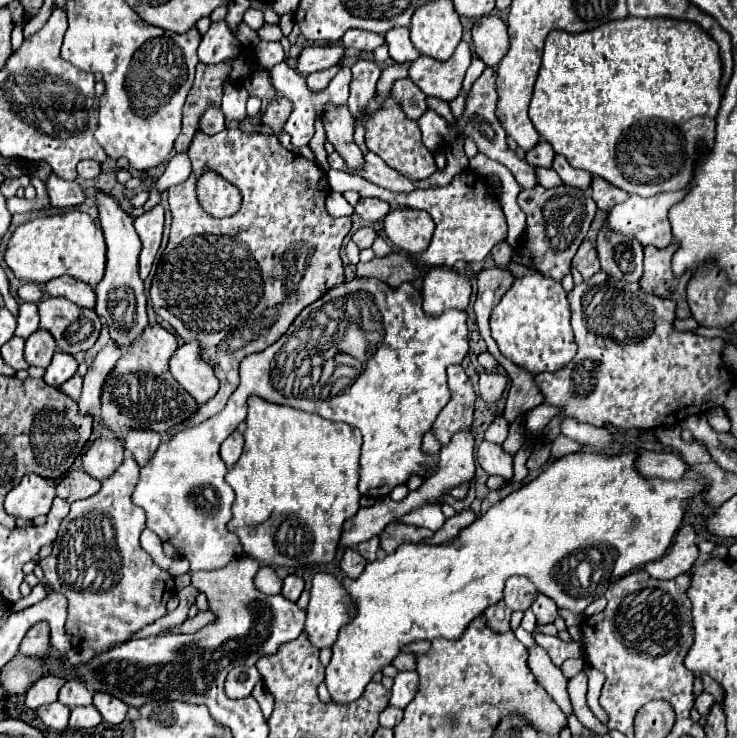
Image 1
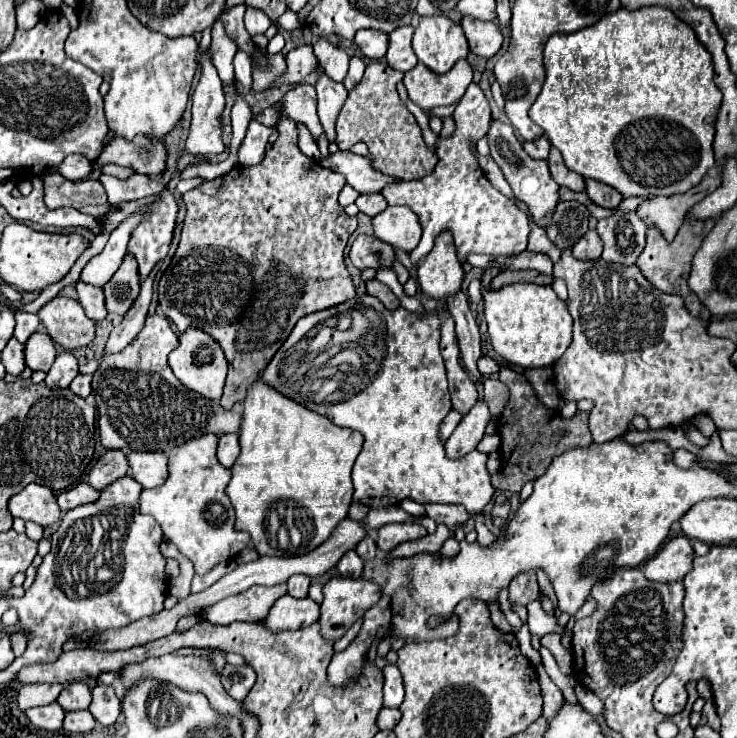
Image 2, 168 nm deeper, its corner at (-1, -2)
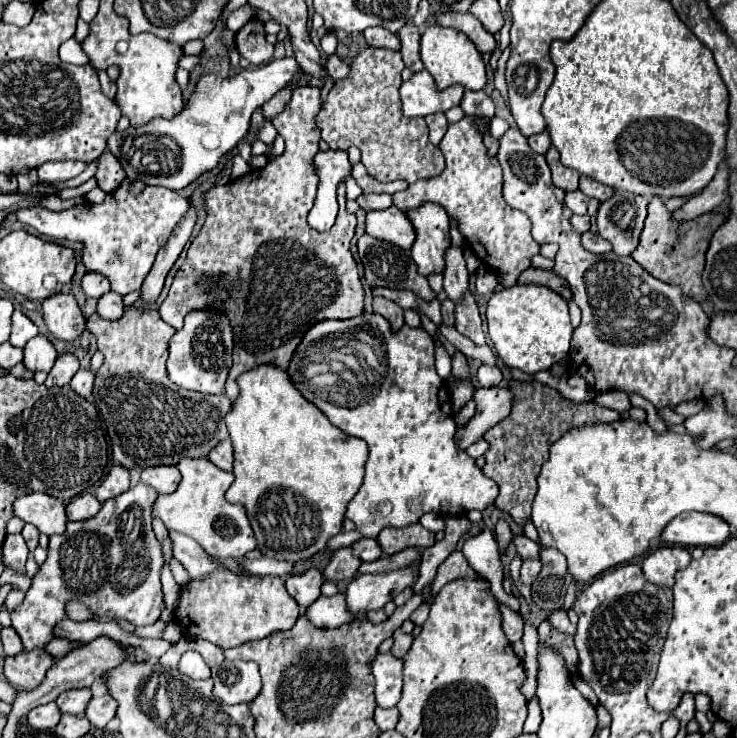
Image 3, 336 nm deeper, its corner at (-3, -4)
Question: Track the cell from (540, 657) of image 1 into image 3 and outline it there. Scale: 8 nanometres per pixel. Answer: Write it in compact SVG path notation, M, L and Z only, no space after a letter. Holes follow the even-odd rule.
M485 529L477 537L469 537L463 543L461 551L463 551L467 563L481 577L485 577L489 581L491 593L515 613L521 613L519 600L503 591L503 583L501 583L503 581L503 567L499 561L499 551L497 551L497 543L493 539L493 533L489 529Z

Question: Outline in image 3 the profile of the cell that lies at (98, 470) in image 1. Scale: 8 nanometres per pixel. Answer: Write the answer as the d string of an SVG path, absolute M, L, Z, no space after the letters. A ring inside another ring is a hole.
M113 465L109 475L105 477L105 481L97 487L97 493L95 497L105 503L107 499L111 497L117 497L119 493L127 491L129 489L129 483L131 483L131 471L127 467L121 467L121 465Z

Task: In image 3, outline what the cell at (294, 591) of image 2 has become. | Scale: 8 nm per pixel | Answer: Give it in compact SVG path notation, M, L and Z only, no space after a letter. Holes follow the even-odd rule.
M309 569L307 573L287 577L287 581L285 581L289 595L299 603L301 609L305 609L311 601L315 601L321 595L319 593L321 583L323 583L323 575L317 569Z

